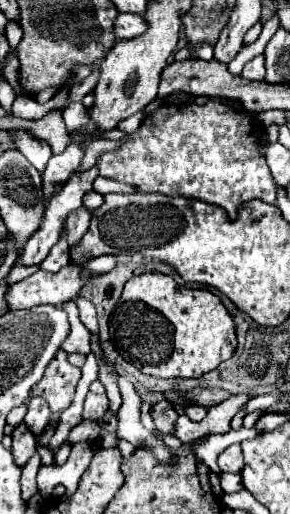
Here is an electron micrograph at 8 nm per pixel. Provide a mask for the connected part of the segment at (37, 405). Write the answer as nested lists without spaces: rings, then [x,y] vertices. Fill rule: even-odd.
[[[35,396],[29,400],[29,410],[25,416],[25,426],[35,434],[35,438],[41,436],[41,432],[45,430],[47,422],[49,422],[51,410],[47,408],[47,402],[41,396]]]

